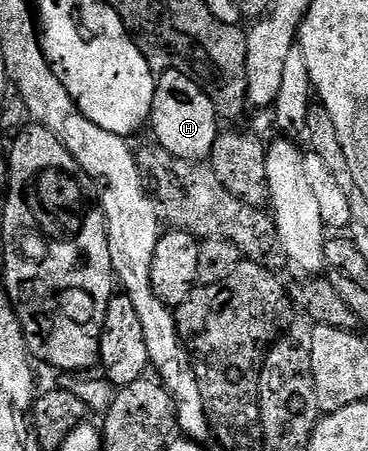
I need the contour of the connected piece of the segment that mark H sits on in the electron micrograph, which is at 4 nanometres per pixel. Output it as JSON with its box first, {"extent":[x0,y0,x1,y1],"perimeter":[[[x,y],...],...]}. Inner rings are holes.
{"extent":[151,70,219,162],"perimeter":[[[174,70],[164,71],[157,78],[151,127],[156,145],[188,162],[205,162],[215,148],[219,133],[219,115],[215,104],[207,96],[204,86],[193,77]]]}

